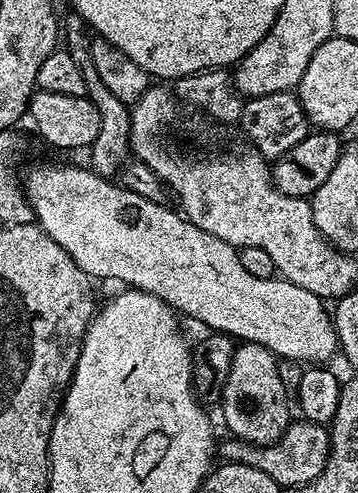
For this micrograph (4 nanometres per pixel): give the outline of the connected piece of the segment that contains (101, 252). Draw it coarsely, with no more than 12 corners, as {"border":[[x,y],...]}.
{"border":[[79,165],[26,170],[35,221],[284,362],[327,363],[324,298],[241,267],[182,212]]}

